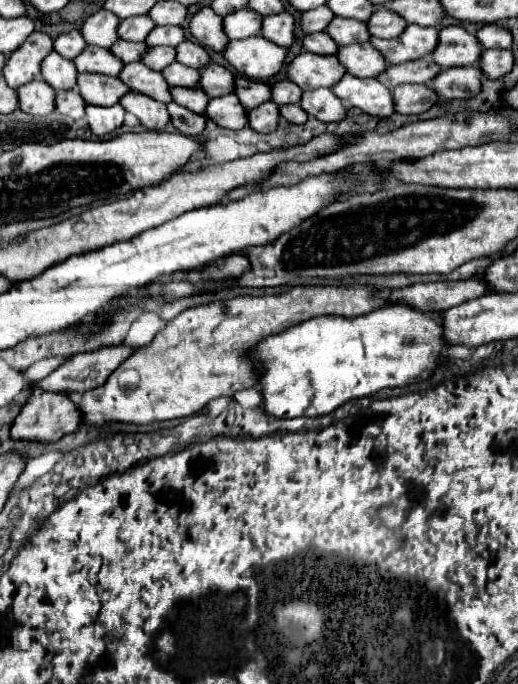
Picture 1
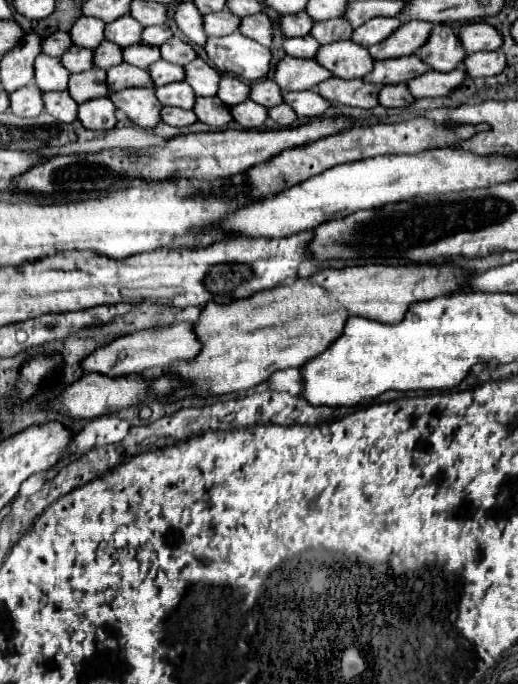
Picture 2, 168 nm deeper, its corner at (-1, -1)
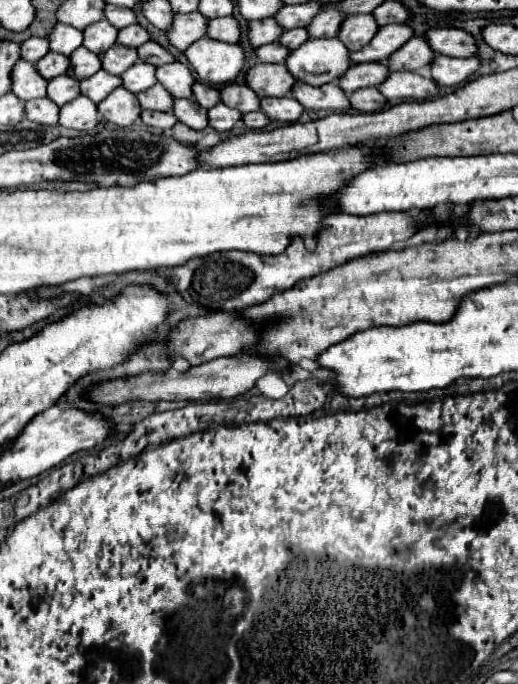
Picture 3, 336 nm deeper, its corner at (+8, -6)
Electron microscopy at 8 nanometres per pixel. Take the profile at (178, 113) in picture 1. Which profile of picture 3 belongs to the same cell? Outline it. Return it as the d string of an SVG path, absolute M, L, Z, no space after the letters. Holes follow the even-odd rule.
M142 111L140 119L146 127L158 129L158 131L168 131L178 123L176 117L172 117L172 113L160 113L160 111Z

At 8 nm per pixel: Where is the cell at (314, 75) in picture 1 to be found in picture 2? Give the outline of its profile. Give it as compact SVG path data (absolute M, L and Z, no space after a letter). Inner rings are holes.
M285 56L275 66L273 80L279 84L279 88L293 88L283 92L295 92L295 90L311 90L321 80L327 80L331 72L325 72L315 60L297 60L293 56Z

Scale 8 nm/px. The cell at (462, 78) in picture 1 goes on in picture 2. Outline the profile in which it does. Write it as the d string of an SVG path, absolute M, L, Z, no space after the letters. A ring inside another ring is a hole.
M459 66L453 72L437 72L437 70L429 70L421 76L415 76L413 80L407 82L409 92L415 98L425 98L425 96L445 96L451 90L459 88L461 82L465 80L465 68Z

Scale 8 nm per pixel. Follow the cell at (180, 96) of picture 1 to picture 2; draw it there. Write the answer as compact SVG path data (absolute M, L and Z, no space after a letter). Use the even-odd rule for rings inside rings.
M173 82L169 86L161 86L155 88L155 96L159 98L159 102L163 106L177 106L183 110L191 110L193 108L193 88L189 88L189 84L185 82Z

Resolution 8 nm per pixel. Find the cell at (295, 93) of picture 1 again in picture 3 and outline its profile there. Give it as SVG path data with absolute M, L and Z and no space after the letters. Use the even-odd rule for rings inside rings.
M230 83L220 89L220 95L228 107L238 109L240 113L250 113L250 111L260 109L260 97L256 93L252 93L252 89L248 89L248 85Z

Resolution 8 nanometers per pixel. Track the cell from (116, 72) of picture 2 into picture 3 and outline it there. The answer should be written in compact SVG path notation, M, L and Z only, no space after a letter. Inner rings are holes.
M98 71L96 75L82 79L80 81L80 91L82 95L86 95L88 99L92 99L94 103L100 103L104 97L108 97L108 93L112 93L116 87L120 87L120 77L110 75L108 71Z

